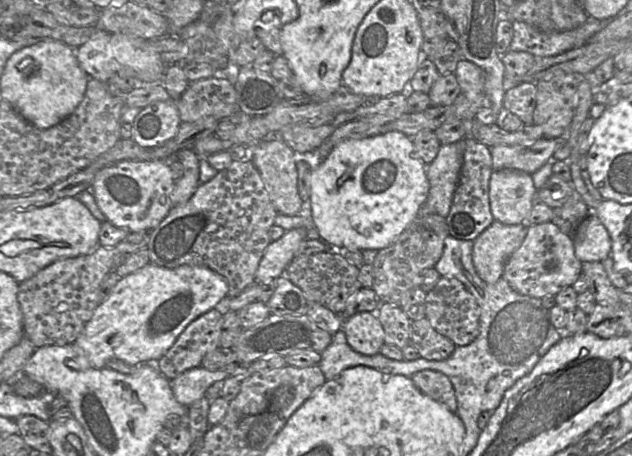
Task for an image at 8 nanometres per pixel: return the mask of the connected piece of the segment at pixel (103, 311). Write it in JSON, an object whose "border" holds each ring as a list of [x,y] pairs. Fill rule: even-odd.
{"border":[[[148,263],[116,283],[109,295],[95,309],[91,319],[74,341],[86,353],[91,365],[104,368],[113,359],[128,364],[144,365],[148,360],[159,360],[173,345],[189,323],[215,308],[227,296],[227,281],[205,266],[181,265],[167,268]]]}

